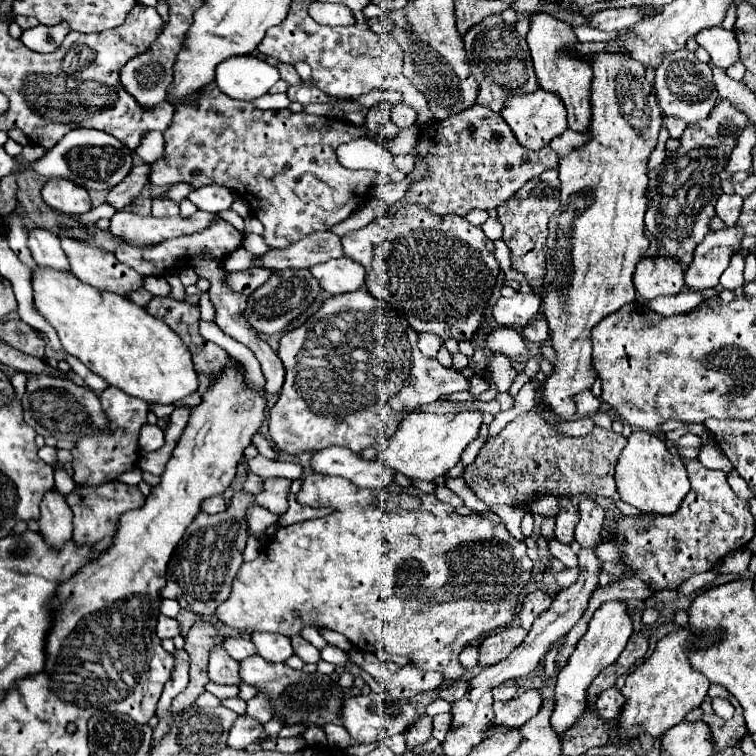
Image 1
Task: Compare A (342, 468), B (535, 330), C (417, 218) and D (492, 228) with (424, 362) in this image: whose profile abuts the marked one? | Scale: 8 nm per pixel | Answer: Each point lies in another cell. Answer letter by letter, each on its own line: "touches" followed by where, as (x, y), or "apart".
A: touches (338, 446)
B: apart
C: touches (398, 312)
D: apart

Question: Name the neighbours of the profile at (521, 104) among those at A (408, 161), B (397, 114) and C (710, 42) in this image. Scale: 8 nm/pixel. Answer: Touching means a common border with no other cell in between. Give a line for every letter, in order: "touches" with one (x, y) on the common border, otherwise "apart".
A: apart
B: apart
C: apart

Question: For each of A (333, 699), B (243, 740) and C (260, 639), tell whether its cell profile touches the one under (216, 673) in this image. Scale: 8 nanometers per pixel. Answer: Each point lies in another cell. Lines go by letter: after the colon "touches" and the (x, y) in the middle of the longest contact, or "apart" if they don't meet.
A: touches (238, 672)
B: apart
C: apart

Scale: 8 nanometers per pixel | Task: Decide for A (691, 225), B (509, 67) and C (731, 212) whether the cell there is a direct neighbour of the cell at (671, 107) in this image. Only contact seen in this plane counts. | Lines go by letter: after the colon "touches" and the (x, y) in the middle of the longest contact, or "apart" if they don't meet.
A: touches (707, 116)
B: apart
C: apart

